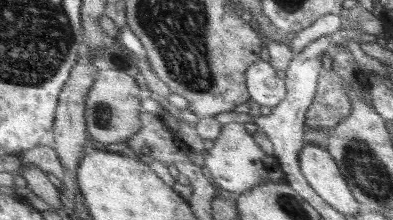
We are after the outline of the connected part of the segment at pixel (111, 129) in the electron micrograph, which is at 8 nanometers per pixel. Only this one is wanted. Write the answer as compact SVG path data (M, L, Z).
M105 65L99 70L98 79L94 81L93 88L90 88L86 104L86 121L93 142L98 145L118 143L141 131L141 119L138 119L138 109L140 109L138 95L140 95L138 83L130 75L126 75L121 68L114 70Z

